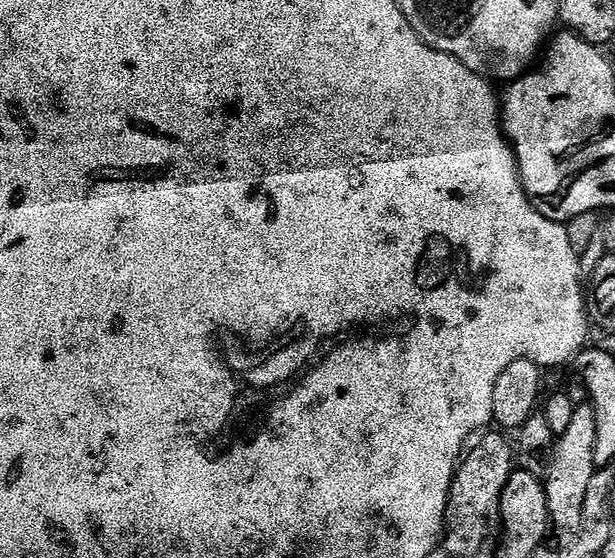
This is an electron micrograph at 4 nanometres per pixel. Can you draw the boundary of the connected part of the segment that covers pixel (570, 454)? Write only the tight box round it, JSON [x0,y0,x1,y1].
[544,405,598,532]

